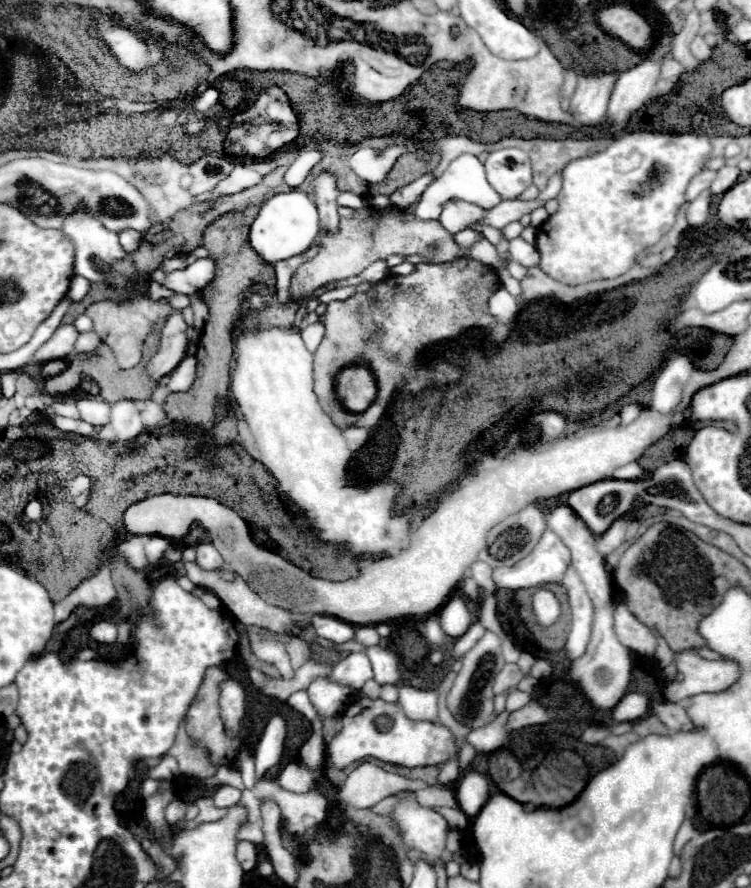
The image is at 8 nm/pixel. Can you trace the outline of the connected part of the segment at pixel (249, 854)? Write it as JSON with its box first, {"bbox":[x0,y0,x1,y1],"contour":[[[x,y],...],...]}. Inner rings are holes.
{"bbox":[237,841,257,871],"contour":[[[239,841],[237,843],[237,859],[243,867],[243,871],[251,871],[257,865],[257,851],[255,845],[249,841]]]}

